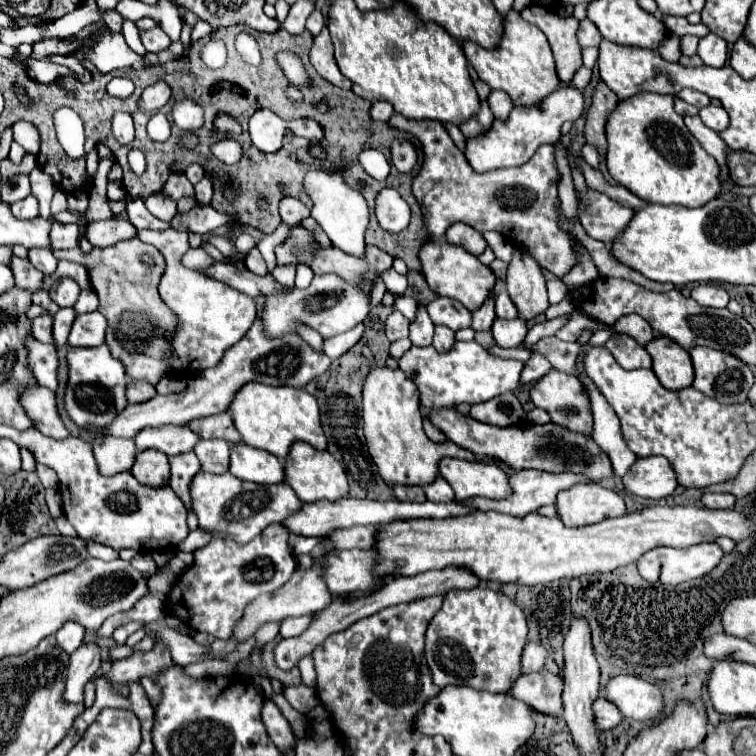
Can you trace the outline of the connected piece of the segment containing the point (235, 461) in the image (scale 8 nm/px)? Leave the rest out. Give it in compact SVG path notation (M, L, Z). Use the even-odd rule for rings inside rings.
M236 442L236 446L230 444L230 472L240 480L250 480L256 484L276 484L276 482L284 480L282 462L276 456L272 456L260 448L248 446L244 442Z

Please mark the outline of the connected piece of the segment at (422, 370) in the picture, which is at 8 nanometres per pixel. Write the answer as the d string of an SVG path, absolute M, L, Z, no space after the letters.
M456 342L450 352L440 354L434 346L416 348L412 346L400 360L398 368L418 386L420 404L424 410L430 408L454 408L460 402L478 404L486 402L494 396L504 392L514 392L518 388L518 378L522 372L522 362L518 360L504 360L500 356L490 354L480 344L472 342Z

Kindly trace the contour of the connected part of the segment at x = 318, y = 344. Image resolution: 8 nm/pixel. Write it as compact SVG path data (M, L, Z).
M297 324L297 332L314 350L323 350L323 338L318 332L304 324Z

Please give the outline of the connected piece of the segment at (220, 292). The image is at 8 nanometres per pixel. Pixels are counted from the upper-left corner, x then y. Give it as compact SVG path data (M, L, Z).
M138 230L138 238L155 246L166 256L166 272L160 280L160 296L180 318L180 328L176 330L172 342L172 372L178 376L192 376L200 370L216 366L224 350L236 344L252 326L256 318L256 304L250 296L242 294L228 284L208 278L198 270L190 270L182 264L182 254L190 248L188 234L176 230Z

